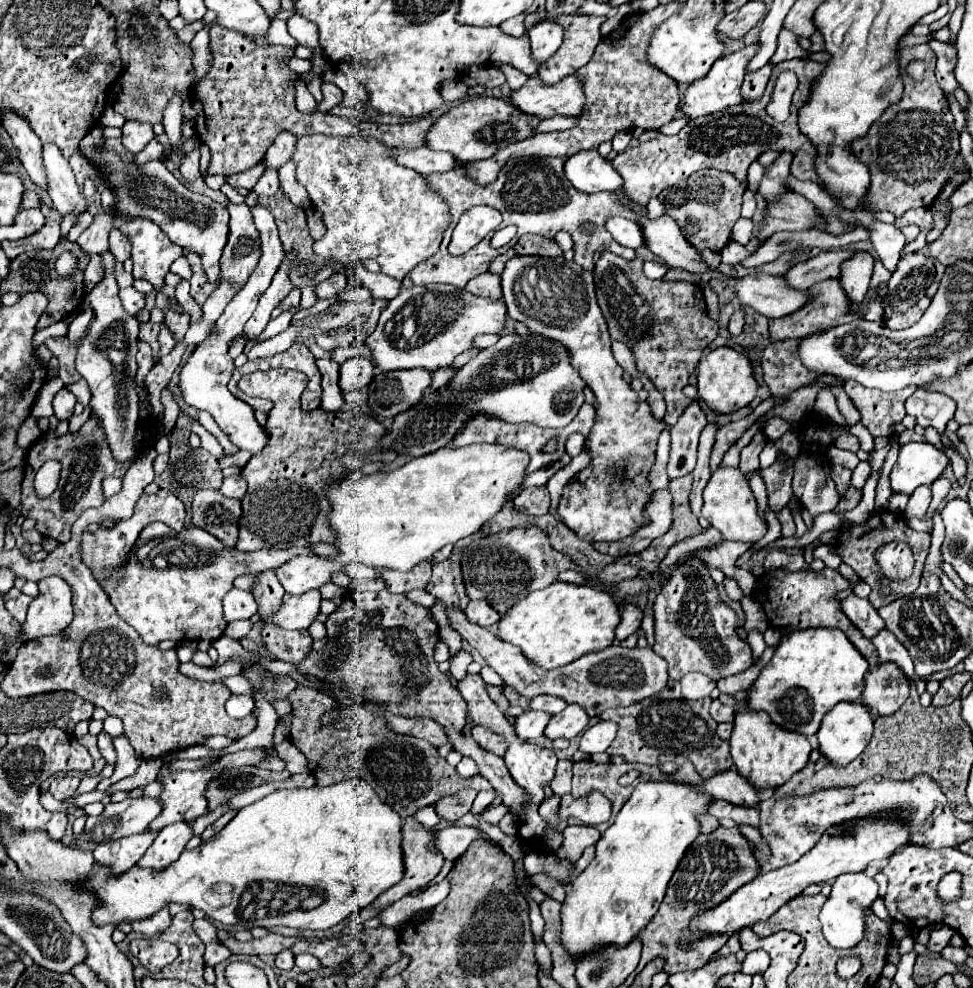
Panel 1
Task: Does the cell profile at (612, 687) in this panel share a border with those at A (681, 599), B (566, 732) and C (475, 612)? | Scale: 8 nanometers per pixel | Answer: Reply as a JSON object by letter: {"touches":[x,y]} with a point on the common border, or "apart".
{"A":{"touches":[663,659]},"B":{"touches":[580,708]},"C":{"touches":[473,622]}}

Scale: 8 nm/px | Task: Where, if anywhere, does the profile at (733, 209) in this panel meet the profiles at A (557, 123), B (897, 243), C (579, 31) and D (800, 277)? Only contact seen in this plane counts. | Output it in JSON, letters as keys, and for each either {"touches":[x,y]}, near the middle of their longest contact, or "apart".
{"A":"apart","B":"apart","C":"apart","D":"apart"}

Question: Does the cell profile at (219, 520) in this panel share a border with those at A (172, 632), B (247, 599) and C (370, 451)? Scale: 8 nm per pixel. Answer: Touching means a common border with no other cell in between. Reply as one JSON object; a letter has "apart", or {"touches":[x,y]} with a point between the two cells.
{"A":{"touches":[214,536]},"B":"apart","C":{"touches":[237,523]}}

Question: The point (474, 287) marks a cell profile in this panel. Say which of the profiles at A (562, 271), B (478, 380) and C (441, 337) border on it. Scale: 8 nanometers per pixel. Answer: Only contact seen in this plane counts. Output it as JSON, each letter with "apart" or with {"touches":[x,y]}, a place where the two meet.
{"A":{"touches":[501,287]},"B":"apart","C":{"touches":[481,297]}}

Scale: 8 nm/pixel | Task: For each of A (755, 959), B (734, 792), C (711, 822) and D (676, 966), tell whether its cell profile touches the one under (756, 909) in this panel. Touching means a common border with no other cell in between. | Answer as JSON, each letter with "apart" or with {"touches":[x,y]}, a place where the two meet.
{"A":"apart","B":"apart","C":"apart","D":{"touches":[719,902]}}

